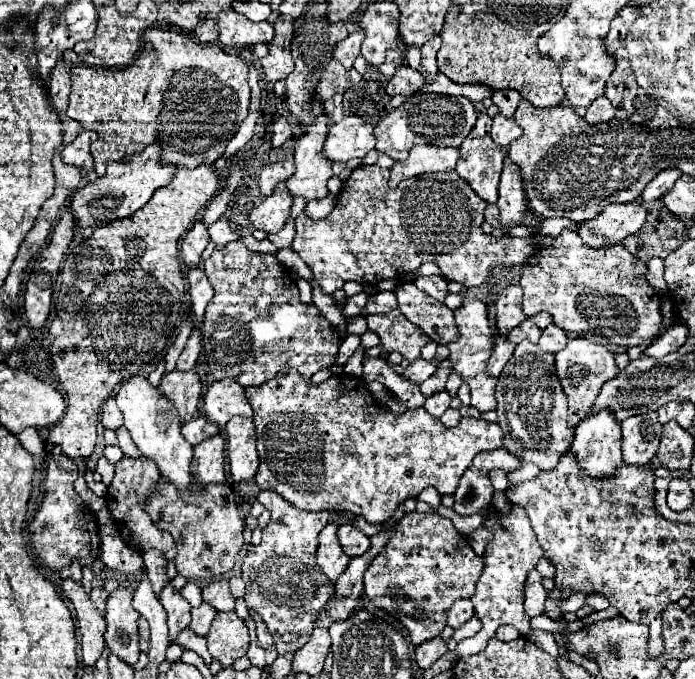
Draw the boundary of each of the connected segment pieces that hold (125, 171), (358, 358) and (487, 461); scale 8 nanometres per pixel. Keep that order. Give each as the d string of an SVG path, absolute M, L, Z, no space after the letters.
M148 146L142 154L132 156L128 162L108 162L106 174L102 178L96 178L94 182L76 190L76 194L70 198L70 210L76 218L76 224L80 228L98 228L112 220L132 216L136 210L140 210L152 198L156 188L168 186L172 180L174 164L162 166L158 164L158 158L160 148Z
M360 348L350 356L350 360L344 366L344 372L350 374L350 376L362 378L362 352L360 352Z
M496 448L496 450L490 450L490 452L478 454L470 468L472 470L484 470L484 472L502 468L504 472L510 472L510 470L514 470L518 466L520 466L520 460L516 456L512 456L506 448Z

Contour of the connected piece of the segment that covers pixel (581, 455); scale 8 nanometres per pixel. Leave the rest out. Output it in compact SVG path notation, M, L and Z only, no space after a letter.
M600 410L580 420L572 440L580 468L590 476L612 476L622 464L620 424L610 410Z

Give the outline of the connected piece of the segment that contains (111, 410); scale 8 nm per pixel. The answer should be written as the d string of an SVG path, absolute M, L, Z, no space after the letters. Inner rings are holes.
M112 398L102 406L102 424L108 430L118 430L124 424L124 416Z

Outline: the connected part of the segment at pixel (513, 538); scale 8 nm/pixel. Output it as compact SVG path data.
M512 504L510 510L504 512L490 512L486 516L484 528L492 532L492 540L486 544L484 550L484 572L476 584L476 592L470 598L476 610L476 616L482 622L482 630L472 636L470 640L462 640L456 646L456 654L458 656L468 656L468 654L476 654L482 652L490 638L496 634L498 626L510 624L514 626L522 636L528 636L532 632L530 628L530 618L524 612L524 582L530 570L536 568L538 560L542 558L542 548L536 540L536 534L530 526L530 520L526 516L526 510L522 506Z

